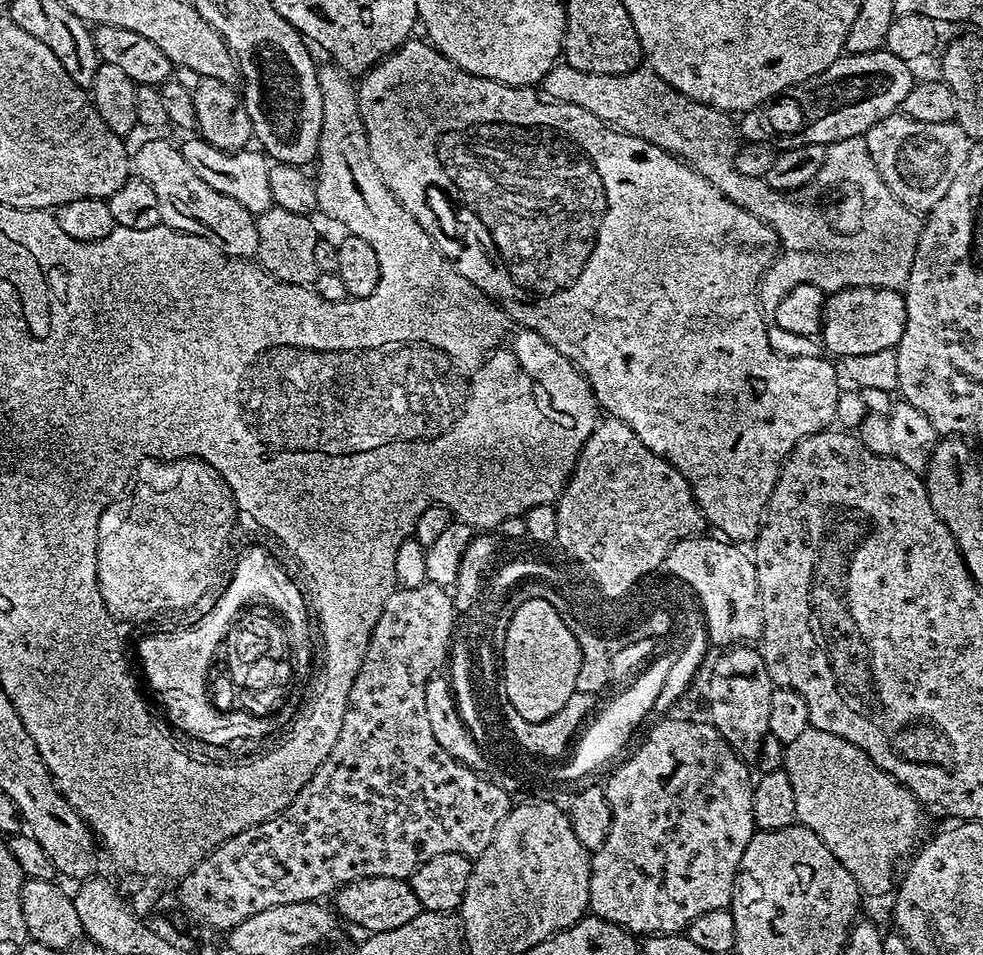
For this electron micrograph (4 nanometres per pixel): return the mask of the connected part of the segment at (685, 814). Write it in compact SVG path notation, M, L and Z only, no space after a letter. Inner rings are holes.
M665 719L665 724L660 724L648 736L648 741L609 778L606 783L607 800L611 812L609 830L605 842L599 849L591 853L592 873L590 874L590 898L588 907L591 915L609 920L621 928L627 928L633 934L680 934L685 931L688 923L698 914L706 914L710 910L728 908L732 903L732 891L736 885L736 875L742 862L742 854L746 854L746 846L750 846L750 838L757 832L756 819L754 818L754 802L752 790L753 777L748 777L749 765L740 759L724 739L718 729L711 723L695 724L692 720Z

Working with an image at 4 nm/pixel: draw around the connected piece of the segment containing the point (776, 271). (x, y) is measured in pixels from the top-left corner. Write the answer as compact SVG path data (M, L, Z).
M864 136L848 138L846 141L840 141L837 144L831 145L828 149L828 157L826 158L826 166L822 166L822 170L816 176L814 181L815 187L825 188L828 193L824 196L824 201L821 204L807 204L804 200L795 200L795 195L779 192L774 190L765 180L759 180L758 178L746 178L736 170L736 182L729 182L723 189L723 194L726 198L730 198L734 201L739 208L747 208L748 211L753 212L759 220L764 221L765 224L772 227L776 232L777 241L782 245L782 249L779 251L776 259L772 262L772 267L764 273L763 280L760 281L760 303L764 306L775 306L781 299L796 284L800 283L812 283L814 286L821 287L824 292L831 294L833 292L841 292L843 288L894 288L899 289L901 286L907 285L908 276L912 273L912 263L918 258L918 248L916 252L916 243L921 243L922 240L922 224L918 219L916 221L917 213L913 209L907 208L906 205L897 198L896 195L890 190L890 186L886 186L886 182L882 178L882 174L878 170L878 166L875 161L872 160L872 154L866 142Z

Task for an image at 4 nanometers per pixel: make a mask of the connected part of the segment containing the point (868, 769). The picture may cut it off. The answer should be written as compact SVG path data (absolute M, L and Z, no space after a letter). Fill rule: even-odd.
M809 726L799 738L794 738L794 742L790 742L782 753L783 771L788 773L794 786L797 821L814 834L818 834L818 838L822 838L830 854L834 854L834 858L838 858L838 862L842 862L842 866L850 870L865 897L884 896L888 891L889 895L894 888L892 871L895 870L896 863L917 847L920 812L922 813L920 801L895 778L887 776L861 748L829 732Z

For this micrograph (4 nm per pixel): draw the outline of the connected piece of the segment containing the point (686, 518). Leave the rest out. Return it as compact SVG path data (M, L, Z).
M611 418L597 423L596 431L592 432L587 443L584 444L584 449L581 452L577 468L572 472L572 478L568 481L567 487L560 494L560 499L555 505L556 518L560 521L560 537L567 549L580 557L580 560L585 560L587 564L592 564L591 569L594 570L596 577L602 580L604 584L612 585L613 590L631 586L632 580L637 580L640 573L648 572L649 567L657 563L658 558L661 558L666 553L666 542L671 542L674 539L674 534L693 533L699 529L702 524L702 515L699 505L696 504L696 498L692 493L692 489L686 486L684 475L676 471L675 466L668 460L661 460L661 456L652 453L639 440L638 434L634 434L634 430L630 430L630 426L621 424L619 420Z

